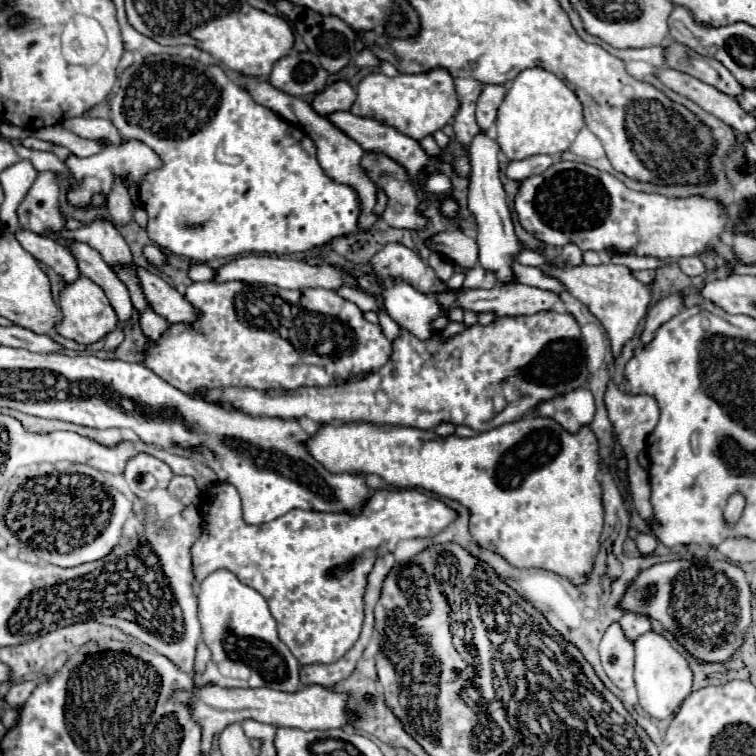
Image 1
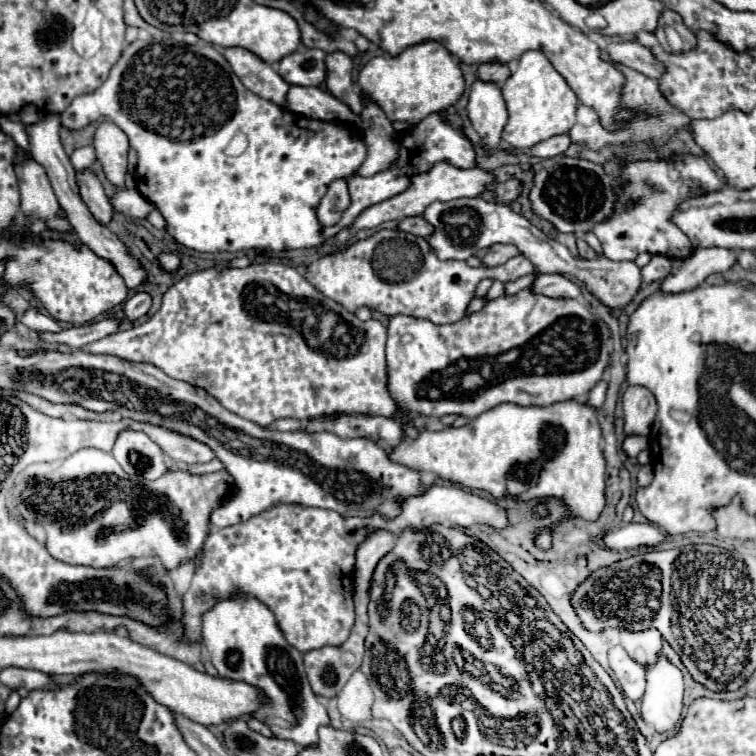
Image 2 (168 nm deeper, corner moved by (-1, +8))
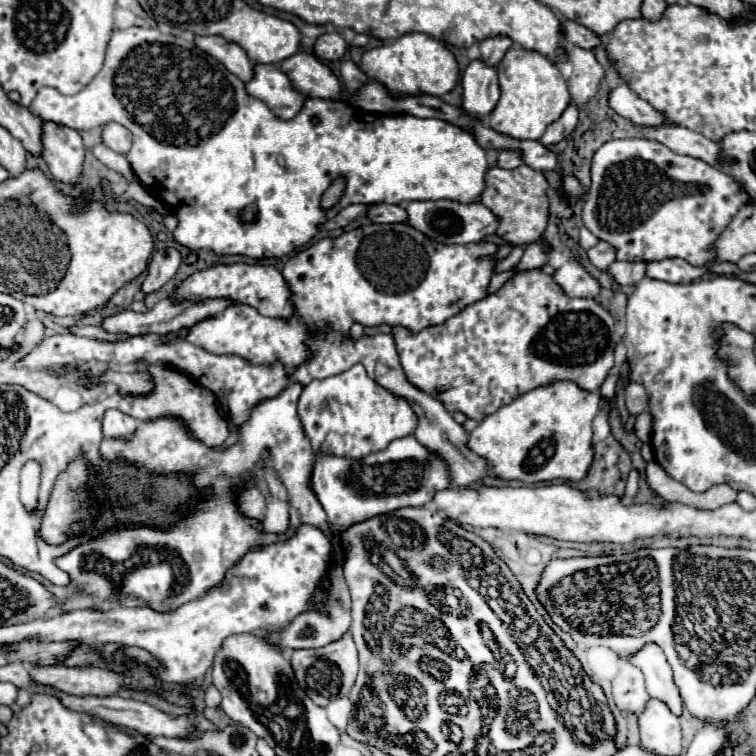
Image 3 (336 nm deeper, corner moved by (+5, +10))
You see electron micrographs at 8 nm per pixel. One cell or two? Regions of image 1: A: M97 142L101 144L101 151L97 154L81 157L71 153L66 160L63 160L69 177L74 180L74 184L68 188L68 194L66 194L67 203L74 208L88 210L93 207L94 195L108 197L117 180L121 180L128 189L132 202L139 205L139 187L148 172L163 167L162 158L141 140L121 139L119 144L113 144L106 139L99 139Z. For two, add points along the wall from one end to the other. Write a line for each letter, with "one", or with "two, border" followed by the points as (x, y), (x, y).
A: one

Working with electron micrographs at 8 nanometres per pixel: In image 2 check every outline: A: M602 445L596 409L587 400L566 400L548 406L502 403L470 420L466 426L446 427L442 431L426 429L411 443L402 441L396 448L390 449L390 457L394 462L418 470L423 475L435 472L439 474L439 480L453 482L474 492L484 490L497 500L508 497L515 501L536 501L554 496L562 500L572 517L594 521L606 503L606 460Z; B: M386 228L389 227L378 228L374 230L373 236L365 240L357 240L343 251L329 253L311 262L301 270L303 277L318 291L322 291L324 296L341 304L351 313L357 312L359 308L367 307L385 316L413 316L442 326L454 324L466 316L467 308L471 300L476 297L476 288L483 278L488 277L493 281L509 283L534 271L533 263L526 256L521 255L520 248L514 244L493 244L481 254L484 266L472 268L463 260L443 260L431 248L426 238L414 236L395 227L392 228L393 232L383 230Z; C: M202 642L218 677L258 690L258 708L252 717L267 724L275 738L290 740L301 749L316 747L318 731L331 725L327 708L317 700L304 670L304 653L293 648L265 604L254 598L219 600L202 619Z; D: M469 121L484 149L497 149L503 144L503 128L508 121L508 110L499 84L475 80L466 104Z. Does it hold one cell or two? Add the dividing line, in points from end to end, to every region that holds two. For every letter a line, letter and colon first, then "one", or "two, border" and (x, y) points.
A: one
B: two, border (520, 255), (517, 254), (509, 257), (498, 265), (483, 266)
C: one
D: one

